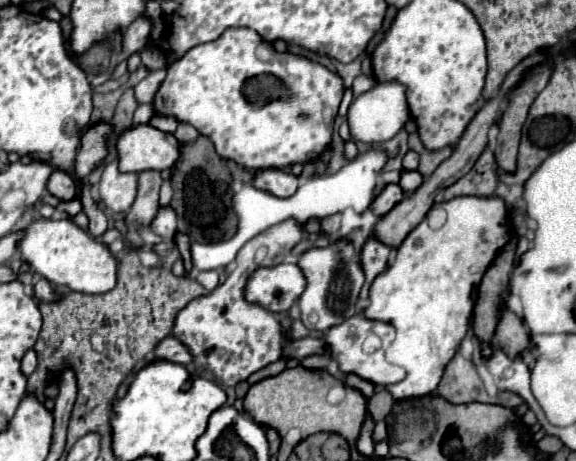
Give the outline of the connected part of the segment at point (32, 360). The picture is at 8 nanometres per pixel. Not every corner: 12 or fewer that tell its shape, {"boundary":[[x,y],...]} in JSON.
{"boundary":[[29,352],[21,360],[21,372],[31,376],[37,368],[35,352]]}

